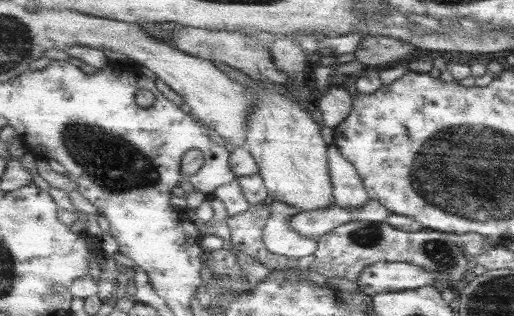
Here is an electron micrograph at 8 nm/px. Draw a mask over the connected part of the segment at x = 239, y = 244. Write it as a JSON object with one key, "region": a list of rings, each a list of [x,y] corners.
{"region":[[[253,205],[249,211],[227,217],[231,233],[233,233],[233,249],[249,255],[251,259],[263,263],[271,271],[279,271],[283,259],[271,253],[265,245],[265,227],[271,223],[271,205]]]}

